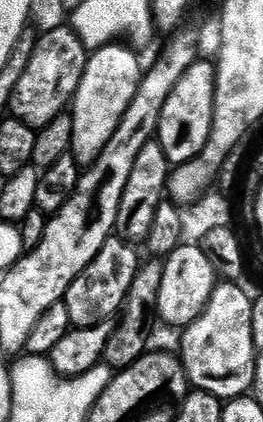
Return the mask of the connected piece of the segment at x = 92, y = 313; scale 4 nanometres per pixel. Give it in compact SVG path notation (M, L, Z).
M118 236L108 238L98 256L75 278L67 290L63 302L75 329L101 325L112 314L117 315L127 301L130 284L140 267L140 260L135 250L120 239L122 238Z

